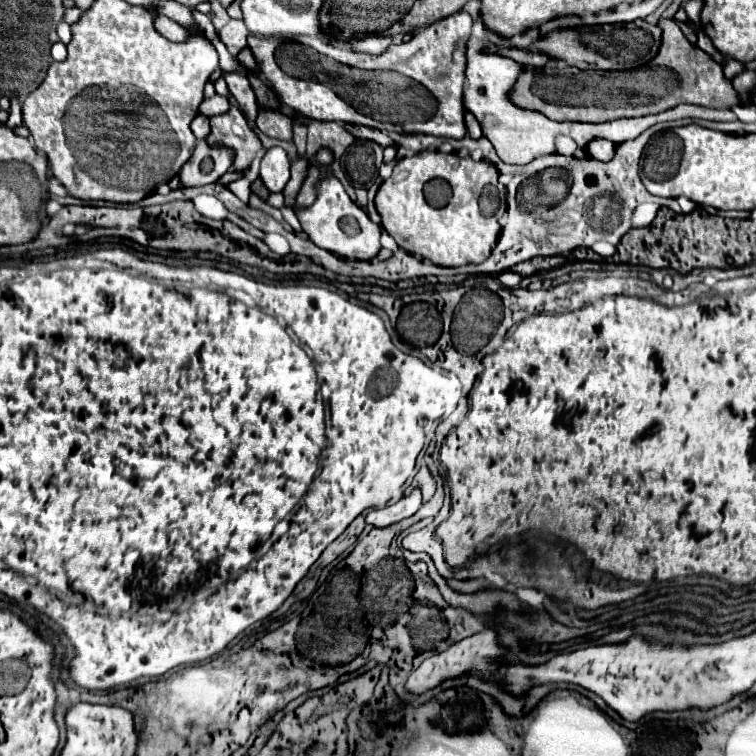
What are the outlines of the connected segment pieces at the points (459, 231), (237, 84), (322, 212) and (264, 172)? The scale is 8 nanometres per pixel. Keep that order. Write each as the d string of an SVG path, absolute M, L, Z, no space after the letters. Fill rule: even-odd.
M420 151L412 157L398 159L392 177L386 179L376 193L376 209L382 217L382 227L404 251L422 255L436 265L462 267L482 263L490 257L500 235L500 217L506 213L506 203L492 217L484 217L478 199L486 185L498 183L498 177L498 169L492 163L474 161L468 155L460 157L456 153L444 155L440 151ZM436 177L446 179L444 193L432 193L432 183L426 183Z
M226 73L226 83L228 83L228 89L232 93L232 97L238 101L248 125L256 131L256 115L258 115L258 107L256 107L256 101L254 101L254 91L250 87L250 81L248 77L244 75L238 75L238 73Z
M328 165L322 169L322 173L324 173L324 177L320 181L316 201L310 207L294 207L296 217L302 225L302 231L318 247L322 247L338 257L346 257L346 259L372 259L372 257L376 257L380 251L382 227L372 223L368 213L348 197L342 183L338 181L338 177L334 175L334 171Z
M272 147L262 157L260 177L270 191L282 191L290 179L290 159L282 147Z

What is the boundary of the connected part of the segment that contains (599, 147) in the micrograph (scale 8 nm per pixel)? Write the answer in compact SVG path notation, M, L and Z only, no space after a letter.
M592 139L586 147L588 155L598 159L598 161L610 161L610 157L614 155L614 143L606 141L606 139Z

